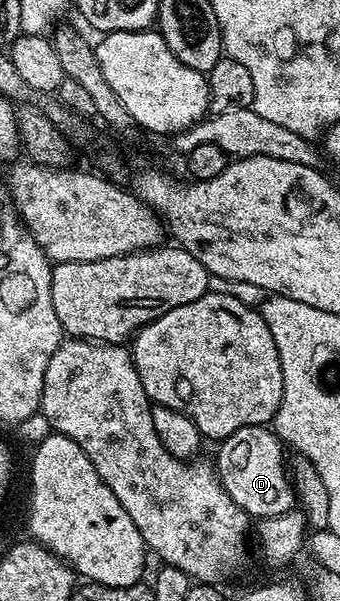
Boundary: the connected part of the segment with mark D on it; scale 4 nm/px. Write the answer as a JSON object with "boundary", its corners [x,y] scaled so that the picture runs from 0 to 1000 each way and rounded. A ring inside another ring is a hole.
{"boundary":[[[771,709],[697,712],[641,737],[626,780],[641,789],[674,832],[741,864],[826,859],[871,840],[868,814],[850,787],[847,764],[832,764],[838,737],[806,714]]]}

